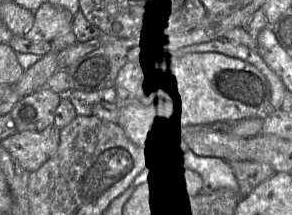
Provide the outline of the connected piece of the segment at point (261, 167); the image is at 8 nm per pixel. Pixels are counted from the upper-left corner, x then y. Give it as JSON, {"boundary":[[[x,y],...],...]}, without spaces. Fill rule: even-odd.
{"boundary":[[[249,160],[227,162],[235,174],[241,197],[247,196],[256,186],[275,173],[275,170],[265,162]]]}

